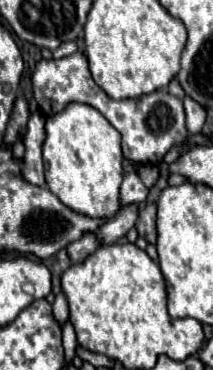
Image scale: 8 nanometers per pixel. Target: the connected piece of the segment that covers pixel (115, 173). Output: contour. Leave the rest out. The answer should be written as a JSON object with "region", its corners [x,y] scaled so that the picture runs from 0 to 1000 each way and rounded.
{"region":[[[324,278],[305,300],[230,316],[211,354],[221,370],[202,386],[202,430],[230,516],[268,527],[324,565],[380,581],[437,592],[531,586],[568,559],[568,365],[549,365],[549,354],[512,343],[512,327],[455,295],[390,278]]]}

